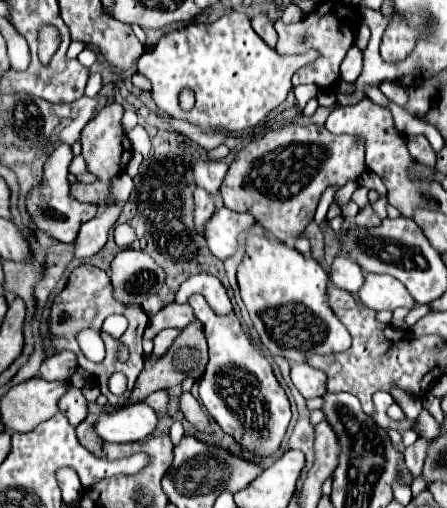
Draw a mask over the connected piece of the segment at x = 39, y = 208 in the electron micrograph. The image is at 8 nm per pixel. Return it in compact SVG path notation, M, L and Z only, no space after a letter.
M61 144L61 148L57 148L57 152L53 152L53 156L49 156L45 164L45 180L37 188L33 188L33 192L29 192L27 196L27 210L35 226L61 242L75 242L79 234L79 226L85 220L91 220L99 210L97 204L83 204L71 196L71 182L67 178L71 160L73 160L71 148L67 144Z

